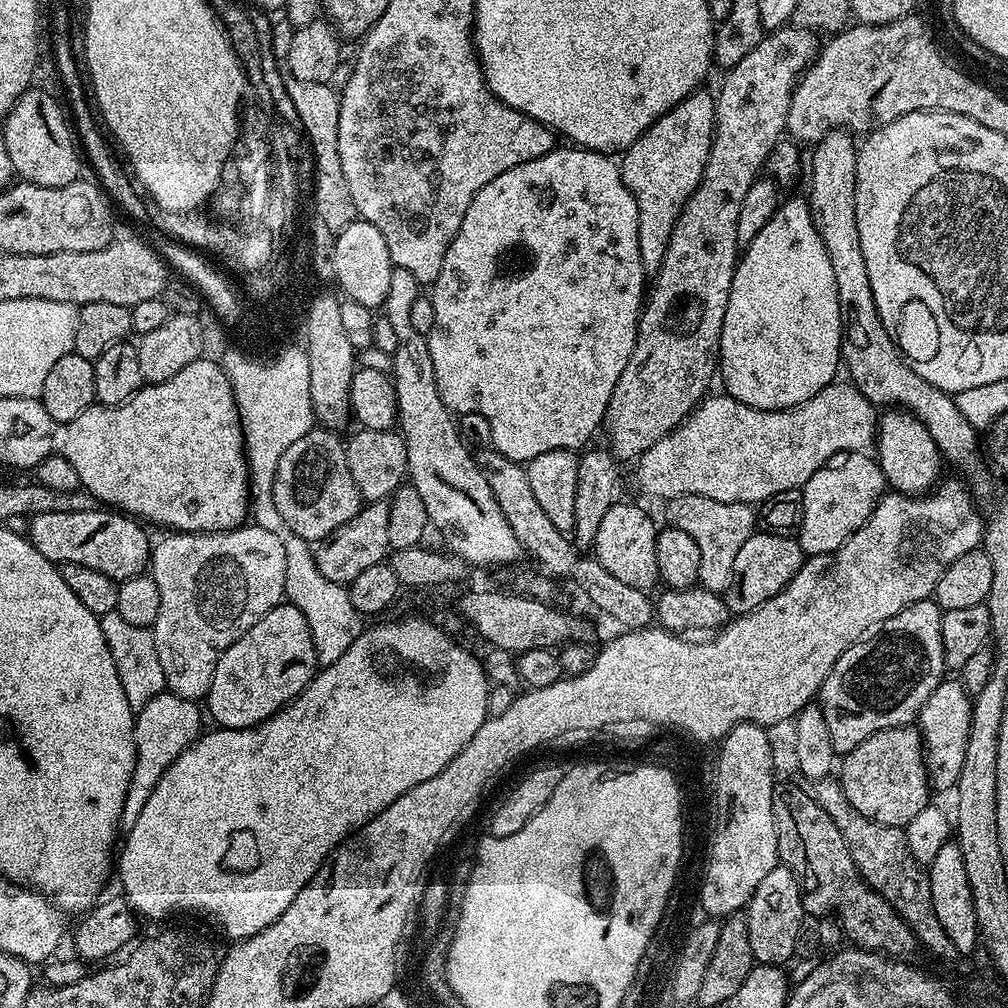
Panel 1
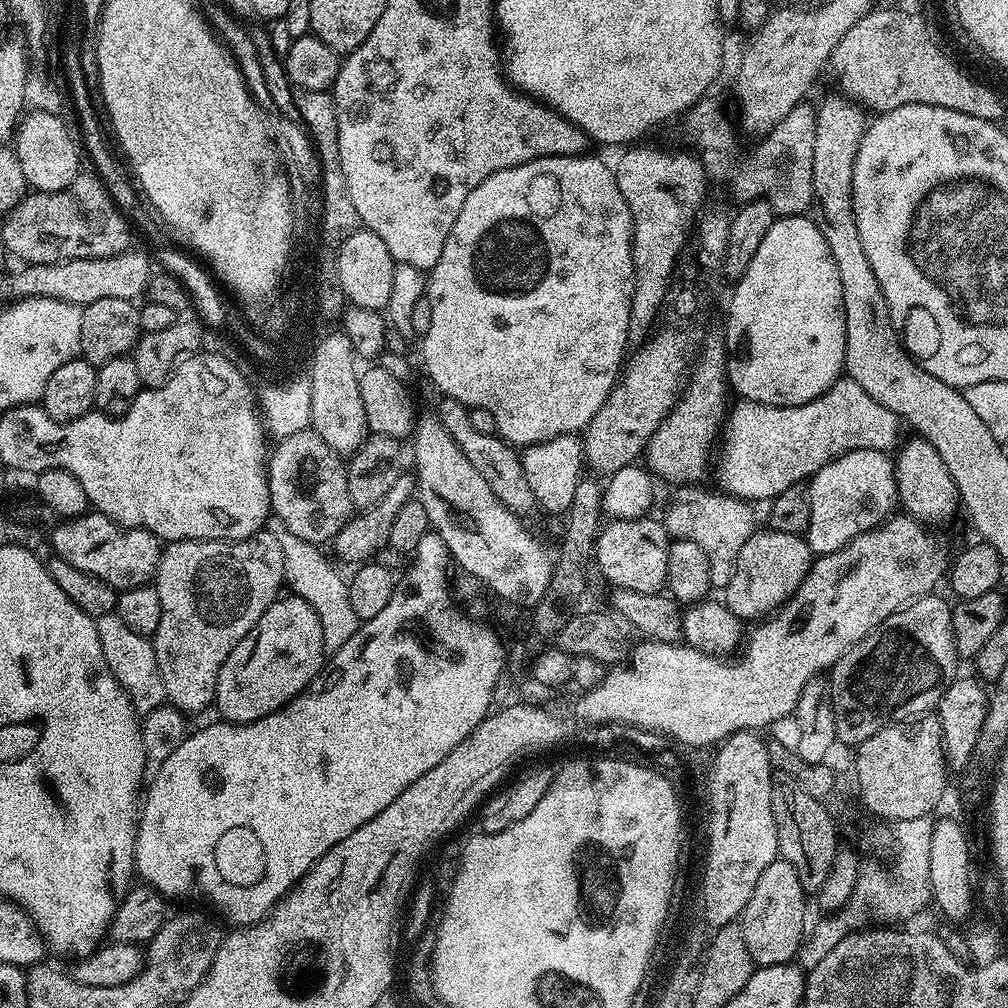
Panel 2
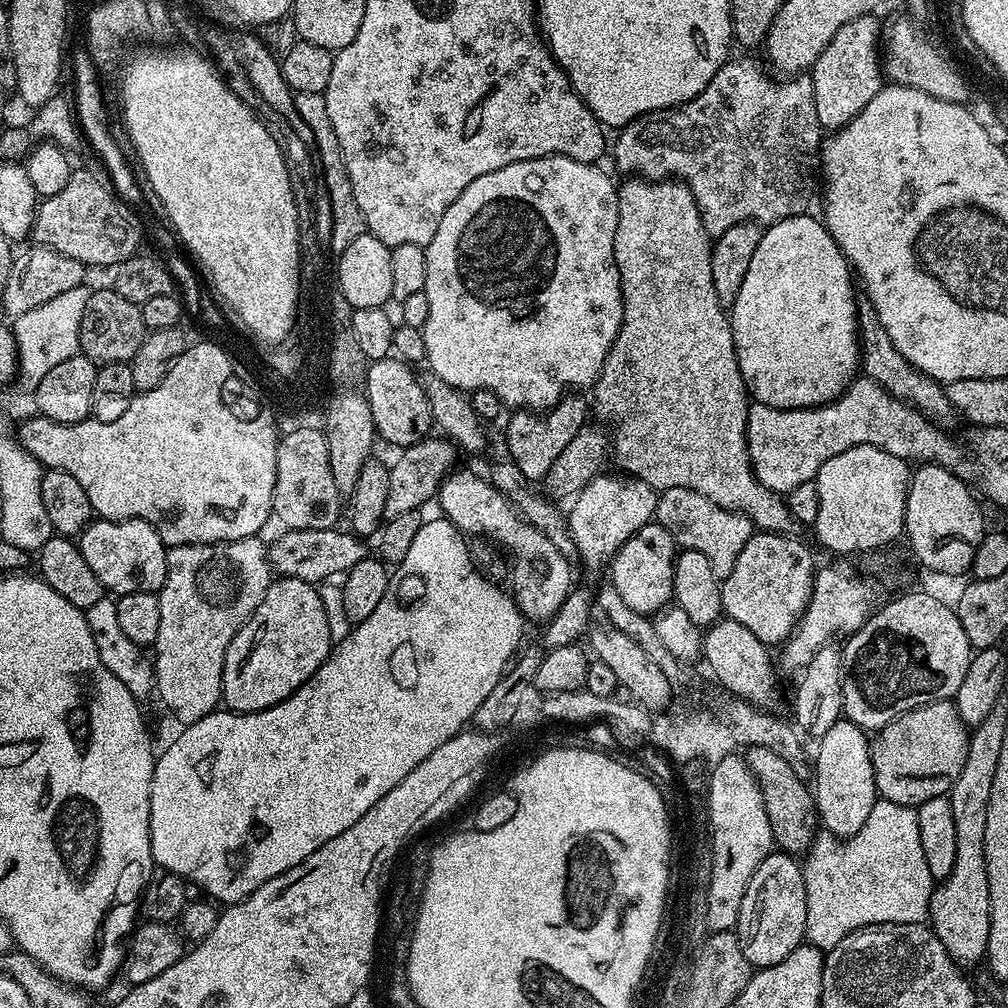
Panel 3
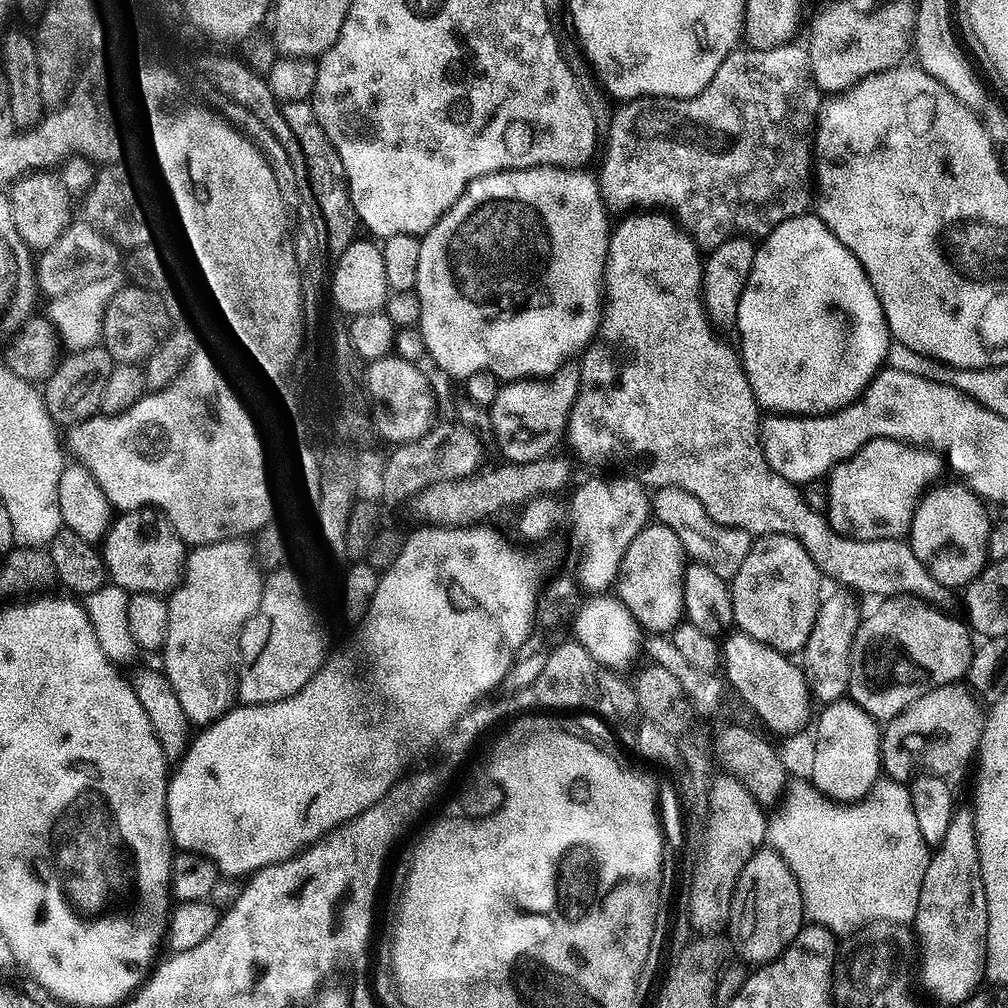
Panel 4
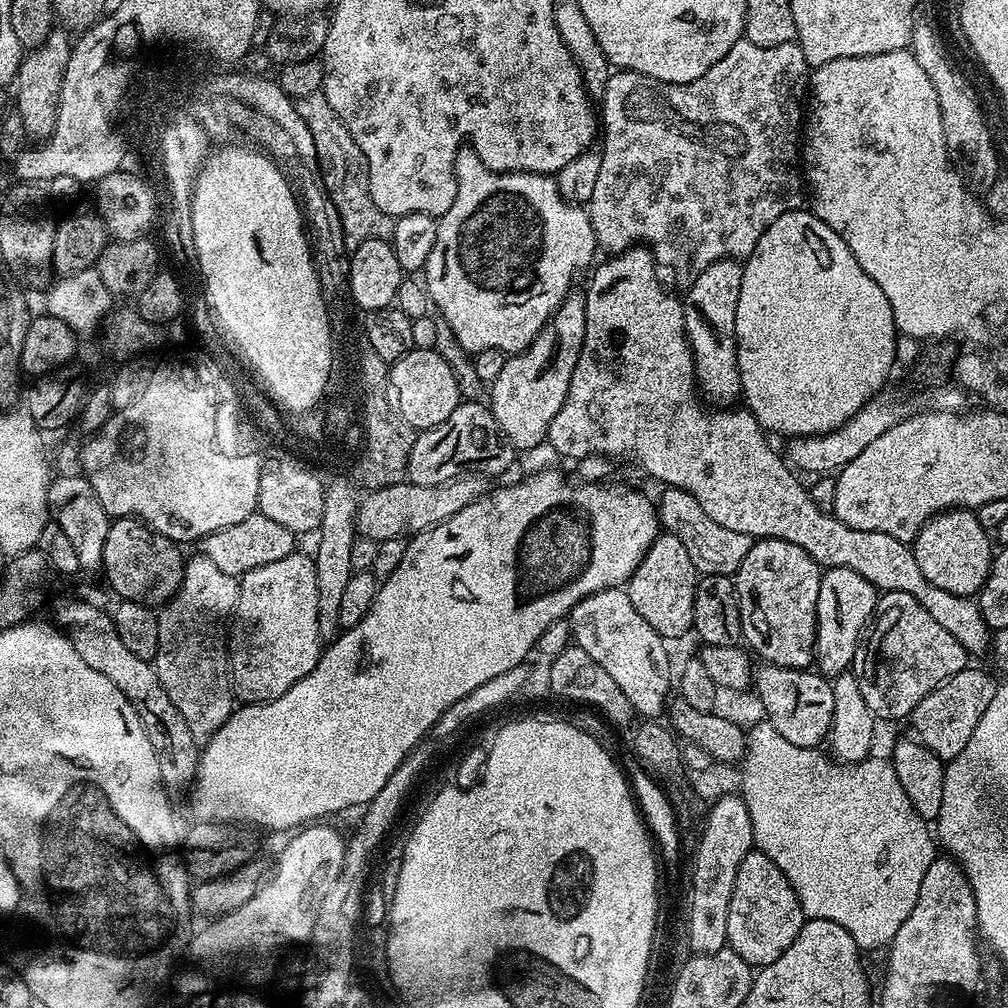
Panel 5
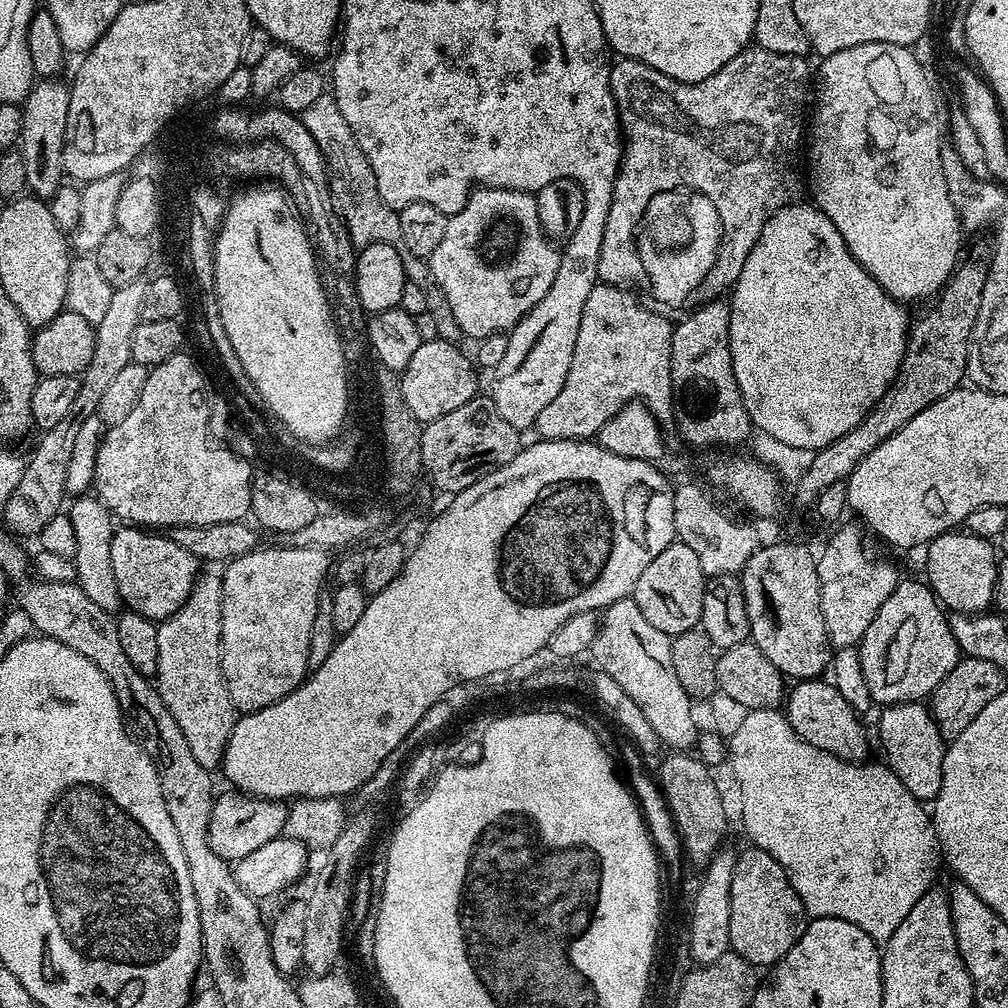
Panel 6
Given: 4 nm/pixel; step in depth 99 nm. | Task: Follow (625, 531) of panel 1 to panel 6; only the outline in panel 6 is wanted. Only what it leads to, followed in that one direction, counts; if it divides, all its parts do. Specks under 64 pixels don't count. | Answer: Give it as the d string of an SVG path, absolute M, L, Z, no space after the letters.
M674 542L646 570L642 570L642 578L638 578L634 599L638 610L650 621L650 626L662 630L670 638L682 635L695 629L702 614L702 594L706 577L698 562L698 554L690 550L690 546Z

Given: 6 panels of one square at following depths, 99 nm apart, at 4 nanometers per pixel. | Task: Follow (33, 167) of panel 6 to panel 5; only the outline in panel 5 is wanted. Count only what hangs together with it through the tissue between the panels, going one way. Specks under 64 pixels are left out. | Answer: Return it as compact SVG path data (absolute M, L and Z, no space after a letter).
M53 30L46 38L46 42L42 42L42 46L31 49L21 59L20 66L16 69L14 111L22 118L24 133L32 142L47 141L58 122L58 102L62 94L62 78L73 45L73 41L67 40L63 34L65 35L63 31Z

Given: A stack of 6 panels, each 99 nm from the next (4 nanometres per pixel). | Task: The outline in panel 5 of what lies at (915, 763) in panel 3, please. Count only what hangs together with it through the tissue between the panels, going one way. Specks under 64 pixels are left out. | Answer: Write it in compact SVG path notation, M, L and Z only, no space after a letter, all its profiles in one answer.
M975 666L963 668L958 674L942 682L933 692L926 694L926 698L922 698L918 706L914 706L910 723L916 731L913 732L915 739L931 750L938 759L945 762L954 759L962 754L966 742L970 742L970 734L974 734L974 726L978 726L978 718L986 714L986 706L990 706L996 693L997 681L992 680L993 673L988 672Z

